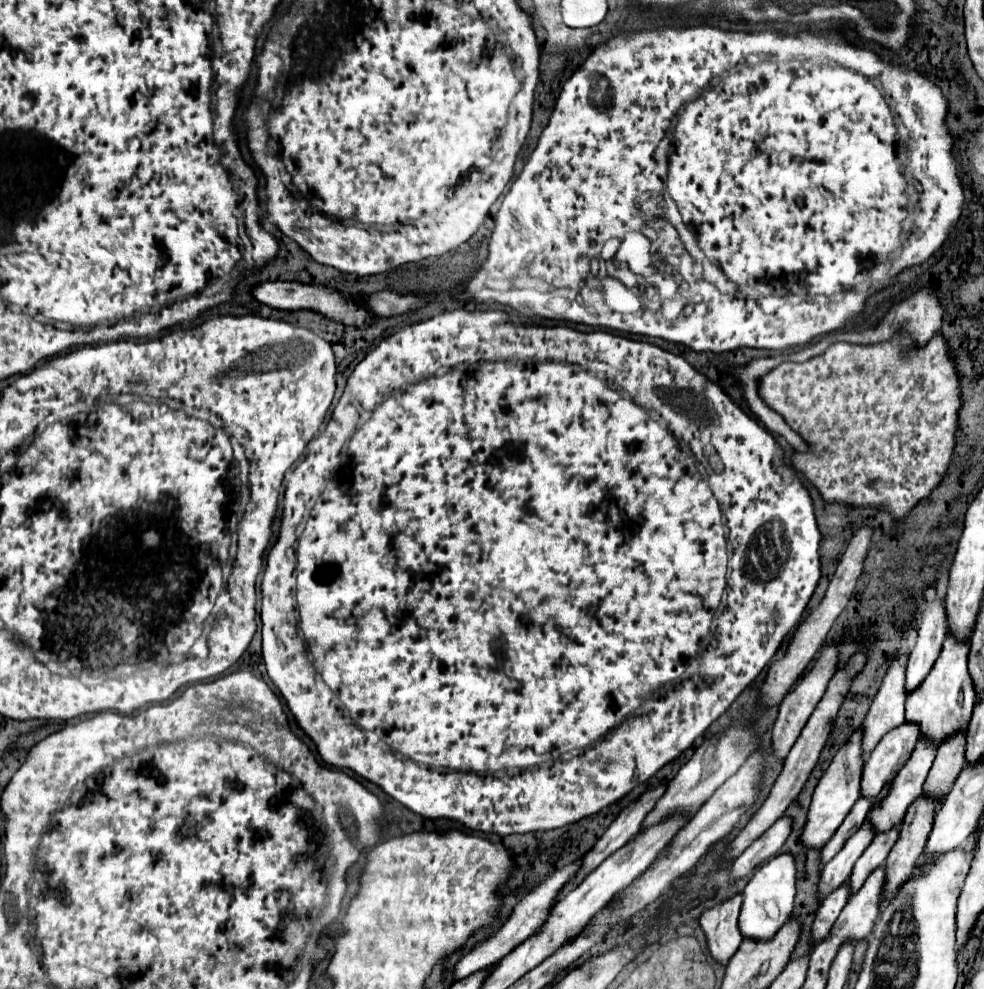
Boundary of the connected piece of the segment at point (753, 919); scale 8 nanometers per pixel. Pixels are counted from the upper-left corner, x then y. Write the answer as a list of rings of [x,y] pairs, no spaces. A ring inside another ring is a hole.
[[[780,854],[760,864],[746,884],[742,898],[742,910],[738,916],[738,928],[746,940],[772,940],[776,932],[788,922],[796,894],[796,862],[790,854]]]

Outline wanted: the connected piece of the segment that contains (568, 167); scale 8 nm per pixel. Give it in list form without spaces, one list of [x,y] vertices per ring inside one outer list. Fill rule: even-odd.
[[[696,26],[696,28],[660,28],[660,30],[646,30],[646,32],[638,32],[638,34],[628,34],[628,36],[616,36],[616,38],[612,38],[612,40],[610,40],[610,42],[606,42],[606,44],[604,44],[604,46],[598,46],[598,48],[596,48],[596,50],[594,50],[594,52],[592,52],[592,54],[590,54],[590,56],[588,56],[588,60],[586,60],[586,62],[584,62],[584,64],[582,64],[582,68],[580,68],[580,70],[576,70],[576,72],[574,72],[574,74],[572,74],[572,78],[570,78],[570,80],[568,80],[568,82],[566,82],[566,84],[564,84],[564,90],[562,90],[562,94],[560,94],[560,98],[558,98],[558,102],[556,102],[556,108],[554,108],[554,112],[552,112],[552,118],[550,118],[550,122],[548,122],[548,126],[546,126],[546,128],[544,128],[544,132],[542,132],[542,134],[540,134],[540,140],[538,140],[538,146],[536,146],[536,148],[534,148],[534,150],[532,150],[532,154],[530,154],[530,158],[528,158],[528,162],[526,162],[526,166],[524,166],[524,170],[522,170],[522,172],[520,172],[520,176],[518,176],[518,178],[516,178],[516,180],[514,180],[514,184],[512,184],[512,188],[510,188],[510,192],[508,192],[508,194],[506,194],[506,196],[504,196],[504,200],[502,200],[502,206],[500,206],[500,210],[498,210],[498,214],[496,214],[496,228],[494,228],[494,232],[492,232],[492,238],[490,238],[490,244],[488,244],[488,250],[490,250],[490,252],[488,252],[488,258],[486,258],[486,262],[484,262],[484,264],[482,264],[482,268],[480,268],[480,272],[478,272],[478,274],[476,274],[476,276],[474,276],[474,278],[472,278],[472,280],[470,280],[470,284],[468,284],[468,286],[466,286],[466,292],[464,292],[464,294],[462,294],[462,296],[460,296],[460,298],[464,298],[464,296],[466,296],[466,300],[476,300],[476,302],[488,302],[488,300],[490,300],[490,298],[492,298],[492,300],[494,300],[494,302],[498,302],[498,304],[504,304],[504,306],[510,306],[510,308],[514,308],[514,310],[516,310],[516,312],[520,312],[520,314],[522,314],[522,316],[524,316],[524,318],[532,318],[532,316],[542,316],[542,318],[564,318],[564,320],[572,320],[572,322],[582,322],[582,324],[590,324],[590,326],[602,326],[602,328],[612,328],[612,330],[620,330],[620,332],[628,332],[628,334],[642,334],[642,336],[654,336],[654,338],[664,338],[664,340],[670,340],[670,342],[680,342],[680,344],[686,344],[686,346],[690,346],[690,348],[692,348],[692,350],[696,350],[696,352],[702,352],[702,350],[712,350],[712,352],[726,352],[726,350],[736,350],[736,348],[742,348],[742,346],[750,346],[750,348],[772,348],[772,350],[786,350],[786,348],[790,348],[790,346],[796,346],[796,344],[808,344],[808,342],[810,342],[810,340],[814,340],[814,336],[822,336],[822,334],[826,334],[826,332],[832,332],[832,330],[838,330],[838,328],[842,328],[842,326],[844,326],[844,322],[848,322],[848,320],[854,320],[854,318],[856,318],[856,316],[858,316],[858,314],[862,314],[862,310],[864,310],[864,298],[866,298],[866,296],[868,296],[868,288],[870,288],[870,284],[868,284],[868,282],[864,282],[864,284],[860,284],[860,286],[858,286],[858,288],[854,288],[854,286],[856,286],[856,284],[858,284],[858,282],[862,282],[862,278],[864,278],[864,270],[866,270],[866,268],[868,268],[868,266],[870,266],[870,264],[876,264],[876,262],[878,262],[878,260],[884,260],[884,258],[886,258],[886,256],[888,256],[888,254],[890,254],[890,252],[894,252],[894,250],[898,250],[898,248],[900,248],[900,246],[902,246],[902,240],[900,240],[900,234],[902,234],[902,226],[900,226],[900,222],[902,222],[902,220],[904,220],[904,218],[906,218],[906,214],[908,214],[908,210],[906,210],[906,202],[908,202],[908,192],[906,192],[906,182],[904,182],[904,178],[902,178],[902,172],[900,172],[900,168],[898,168],[898,150],[896,150],[896,126],[894,126],[894,122],[892,122],[892,110],[890,110],[890,106],[892,106],[892,108],[894,108],[894,112],[896,112],[896,114],[898,114],[898,118],[900,118],[900,120],[906,120],[906,126],[908,126],[908,130],[910,130],[910,132],[912,132],[912,178],[914,178],[914,180],[916,180],[916,182],[918,182],[918,190],[920,190],[920,198],[918,198],[918,202],[916,202],[916,206],[914,206],[914,208],[910,208],[910,216],[908,216],[908,222],[910,222],[910,224],[908,224],[908,226],[906,226],[906,228],[904,228],[904,230],[906,230],[906,232],[908,232],[908,236],[906,236],[906,242],[904,242],[904,246],[902,246],[902,250],[900,250],[900,254],[898,254],[898,256],[896,256],[896,258],[892,258],[892,260],[890,260],[890,262],[878,262],[878,266],[876,266],[876,268],[878,268],[878,270],[880,270],[880,274],[886,274],[886,276],[884,276],[884,282],[880,282],[880,286],[882,286],[882,284],[886,284],[886,282],[888,282],[888,280],[890,280],[890,278],[892,278],[892,276],[894,276],[894,274],[898,274],[898,272],[900,272],[900,270],[902,270],[902,268],[906,268],[906,266],[914,266],[914,264],[922,264],[922,262],[924,262],[924,260],[926,260],[926,258],[930,258],[930,256],[932,256],[932,254],[934,254],[934,252],[936,252],[936,250],[940,250],[940,246],[942,246],[942,244],[944,244],[944,240],[946,240],[946,238],[948,238],[948,234],[950,234],[950,230],[952,230],[952,226],[954,226],[954,222],[956,222],[956,220],[958,220],[958,218],[960,218],[960,212],[962,212],[962,204],[964,204],[964,192],[962,192],[962,184],[960,184],[960,178],[958,178],[958,174],[956,174],[956,164],[954,164],[954,160],[952,160],[952,158],[950,158],[950,150],[952,150],[952,138],[950,138],[950,134],[948,134],[948,130],[946,130],[946,126],[944,126],[944,116],[946,116],[946,112],[948,112],[948,102],[946,102],[946,98],[944,98],[944,96],[942,96],[942,92],[940,92],[940,88],[938,88],[938,86],[936,86],[936,84],[932,84],[932,82],[930,82],[930,80],[928,80],[928,78],[924,78],[924,76],[920,76],[920,74],[918,74],[918,72],[914,72],[914,70],[908,70],[908,68],[906,68],[906,66],[894,66],[894,63],[892,63],[892,62],[893,62],[893,61],[892,61],[892,60],[884,60],[884,59],[882,59],[882,60],[881,60],[881,58],[880,58],[880,57],[879,57],[879,56],[878,56],[878,55],[877,55],[877,54],[874,54],[874,52],[870,52],[870,50],[864,50],[864,48],[856,48],[856,46],[850,46],[850,44],[848,44],[848,42],[844,42],[844,38],[842,38],[842,36],[838,36],[838,34],[828,34],[828,36],[826,36],[826,38],[822,38],[822,36],[812,36],[812,34],[810,34],[810,32],[804,32],[804,34],[798,34],[798,36],[790,36],[790,38],[782,38],[782,36],[776,36],[776,34],[770,34],[770,32],[750,32],[750,34],[746,34],[746,32],[724,32],[724,30],[720,30],[720,28],[708,28],[708,26]],[[816,58],[822,58],[822,62],[826,62],[826,60],[824,60],[824,58],[828,58],[828,64],[838,64],[838,66],[814,66],[814,64],[812,64],[812,62],[810,62],[810,60],[816,60]],[[686,102],[690,102],[690,104],[688,104],[688,106],[686,106],[686,110],[684,110],[684,114],[682,114],[682,116],[680,116],[680,118],[678,118],[678,124],[676,124],[676,132],[674,132],[674,138],[672,138],[672,141],[671,141],[671,140],[670,140],[670,139],[669,139],[669,138],[668,138],[668,137],[666,137],[666,138],[664,138],[664,136],[666,136],[666,130],[668,130],[668,128],[670,128],[670,124],[672,124],[672,122],[670,122],[670,120],[672,120],[672,118],[674,118],[674,116],[678,116],[678,114],[680,114],[680,108],[682,108],[682,106],[684,106],[684,104],[686,104]],[[824,112],[828,112],[828,118],[826,118],[826,122],[822,122],[822,114],[824,114]],[[667,173],[668,173],[668,180],[666,180],[666,192],[668,192],[668,194],[670,194],[670,196],[672,196],[672,198],[674,198],[674,200],[676,200],[676,204],[678,204],[678,208],[680,208],[680,214],[682,214],[682,218],[684,218],[684,222],[686,222],[686,224],[688,224],[688,226],[690,226],[690,228],[692,228],[692,230],[694,230],[694,232],[696,232],[696,234],[698,234],[698,238],[700,238],[700,246],[702,246],[702,248],[704,248],[704,252],[706,252],[706,256],[708,256],[708,258],[712,258],[712,260],[714,260],[714,262],[718,262],[718,266],[720,266],[720,268],[722,268],[722,270],[724,270],[724,274],[726,274],[726,276],[728,276],[728,278],[730,278],[730,280],[732,280],[732,282],[734,282],[734,284],[738,284],[738,286],[746,286],[746,284],[748,284],[748,300],[742,300],[742,298],[738,298],[738,296],[736,296],[736,294],[724,294],[724,292],[720,292],[720,290],[718,290],[718,288],[716,288],[716,286],[712,286],[712,284],[708,284],[708,300],[702,300],[702,302],[698,302],[698,304],[692,304],[692,314],[684,314],[684,312],[680,312],[680,314],[678,314],[678,316],[676,316],[676,318],[672,318],[672,320],[668,320],[668,318],[664,318],[664,314],[662,314],[662,312],[660,312],[660,310],[656,310],[656,312],[650,312],[650,310],[642,310],[642,312],[636,312],[636,314],[620,314],[620,312],[612,312],[612,310],[610,310],[610,308],[608,308],[608,306],[606,306],[606,304],[604,304],[604,302],[602,302],[602,296],[600,296],[600,288],[602,288],[602,286],[586,286],[586,282],[588,282],[588,278],[590,278],[590,258],[592,258],[592,256],[598,256],[598,252],[602,252],[602,246],[604,246],[604,242],[606,242],[606,240],[608,240],[608,238],[612,238],[612,236],[624,236],[624,234],[626,234],[626,232],[628,232],[628,230],[630,230],[630,228],[628,228],[628,226],[632,226],[632,224],[634,224],[634,226],[642,226],[642,220],[640,220],[640,210],[636,210],[636,200],[638,200],[638,196],[640,196],[640,194],[644,194],[644,192],[648,192],[648,190],[652,190],[652,188],[654,188],[654,182],[656,182],[656,194],[664,194],[664,182],[662,182],[662,180],[660,180],[660,177],[661,177],[661,178],[662,178],[662,179],[663,179],[663,180],[665,180],[665,179],[666,179],[666,176],[667,176]],[[526,254],[534,254],[534,258],[532,258],[532,262],[530,262],[530,264],[528,264],[528,276],[530,276],[530,278],[542,278],[542,280],[546,280],[546,282],[548,282],[548,284],[550,284],[550,286],[552,286],[552,288],[538,288],[538,284],[520,284],[520,282],[516,282],[516,278],[520,278],[520,274],[522,274],[522,272],[520,272],[520,270],[522,270],[522,268],[524,268],[524,260],[526,260]],[[782,276],[788,276],[788,278],[790,278],[790,276],[794,276],[794,278],[798,278],[798,280],[790,280],[790,282],[792,282],[792,286],[794,286],[794,290],[798,290],[798,292],[802,292],[802,290],[804,290],[804,292],[808,292],[808,294],[807,294],[807,295],[808,295],[808,296],[807,296],[807,298],[808,298],[808,300],[809,300],[809,301],[811,301],[811,302],[810,302],[810,304],[808,304],[808,302],[806,302],[806,300],[804,300],[804,296],[802,296],[802,298],[798,298],[798,300],[796,300],[796,302],[794,302],[794,304],[796,304],[796,306],[798,306],[798,308],[800,308],[800,306],[802,306],[802,308],[810,308],[810,314],[792,314],[792,316],[794,316],[794,318],[790,318],[790,322],[780,322],[780,320],[778,320],[778,322],[776,322],[776,328],[774,328],[774,330],[776,330],[776,332],[772,332],[772,334],[760,334],[760,307],[761,307],[761,308],[763,308],[763,307],[764,307],[764,305],[762,305],[762,304],[764,304],[764,303],[763,303],[763,301],[764,301],[764,300],[762,300],[762,298],[763,298],[763,297],[765,297],[765,298],[767,298],[767,297],[768,297],[768,296],[777,296],[777,297],[779,297],[779,296],[782,296],[782,288],[780,288],[780,286],[784,286],[784,284],[786,284],[786,280],[776,280],[776,279],[774,279],[774,278],[782,278]],[[556,298],[564,298],[564,300],[566,300],[566,302],[568,302],[568,304],[566,304],[566,308],[562,308],[562,310],[560,310],[560,308],[554,308],[554,304],[552,304],[552,302],[554,302],[554,300],[556,300]]]

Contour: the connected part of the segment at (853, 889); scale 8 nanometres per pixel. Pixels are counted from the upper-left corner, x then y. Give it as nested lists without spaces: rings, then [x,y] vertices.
[[[896,828],[876,836],[876,840],[872,840],[872,844],[864,850],[864,854],[854,864],[854,870],[852,870],[852,876],[850,876],[850,894],[856,894],[862,888],[868,874],[872,874],[876,868],[884,866],[884,860],[888,858],[888,852],[892,850],[896,840],[898,840]]]

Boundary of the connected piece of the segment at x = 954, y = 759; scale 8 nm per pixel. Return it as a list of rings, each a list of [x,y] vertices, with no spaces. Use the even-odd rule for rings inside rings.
[[[958,734],[950,740],[946,740],[936,754],[936,760],[928,772],[928,780],[924,782],[924,790],[928,796],[948,796],[948,790],[952,790],[952,780],[960,774],[960,768],[964,768],[964,748],[966,748],[966,736]]]

